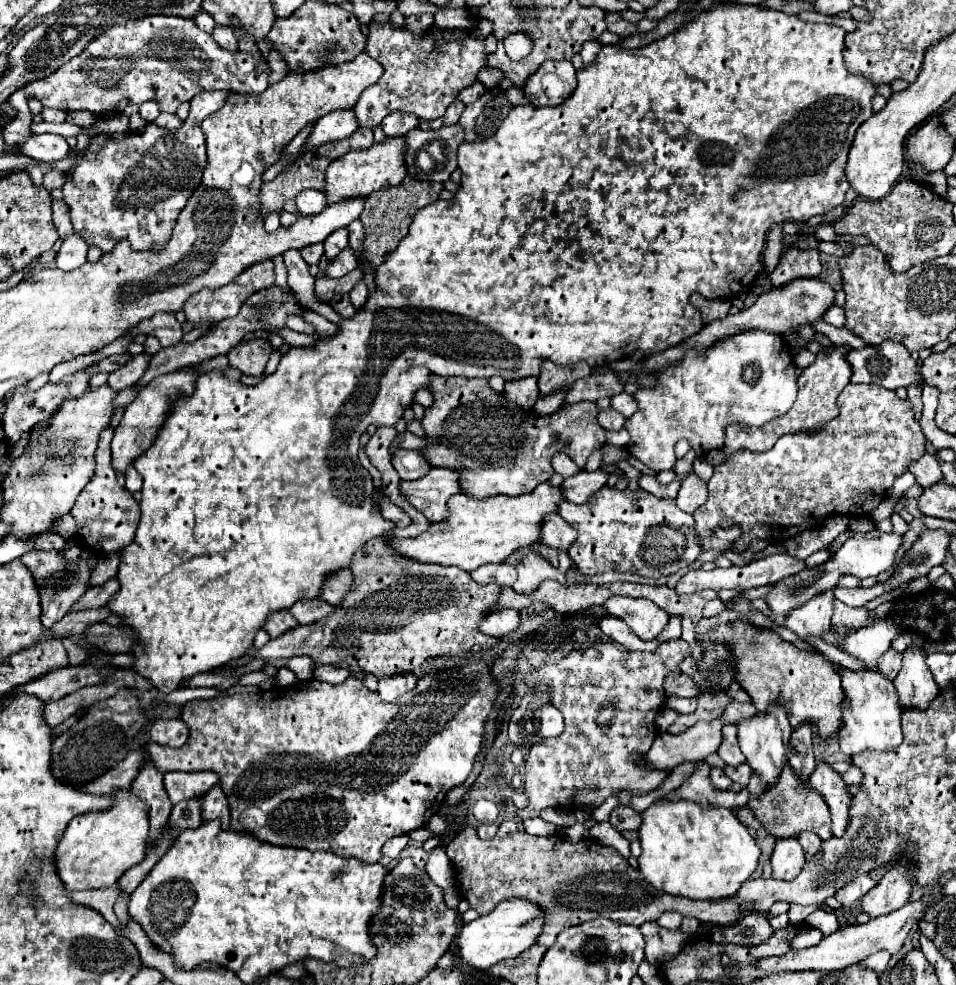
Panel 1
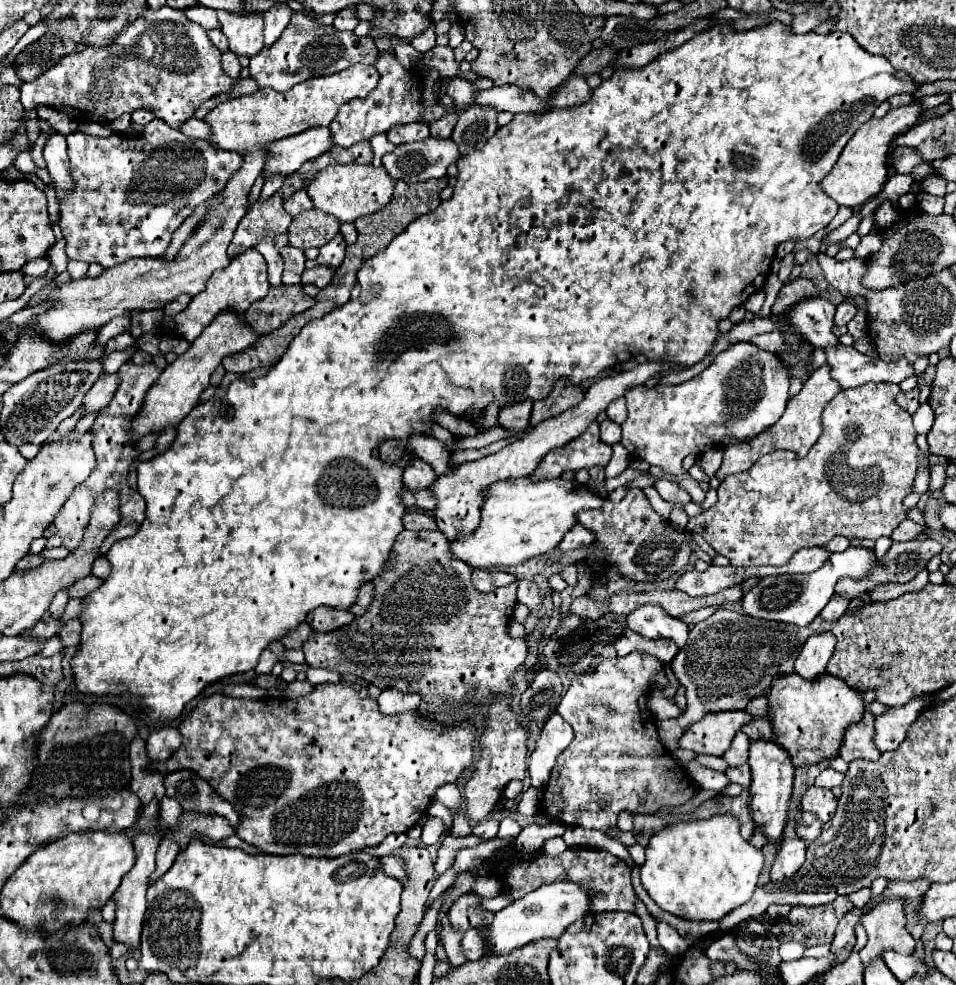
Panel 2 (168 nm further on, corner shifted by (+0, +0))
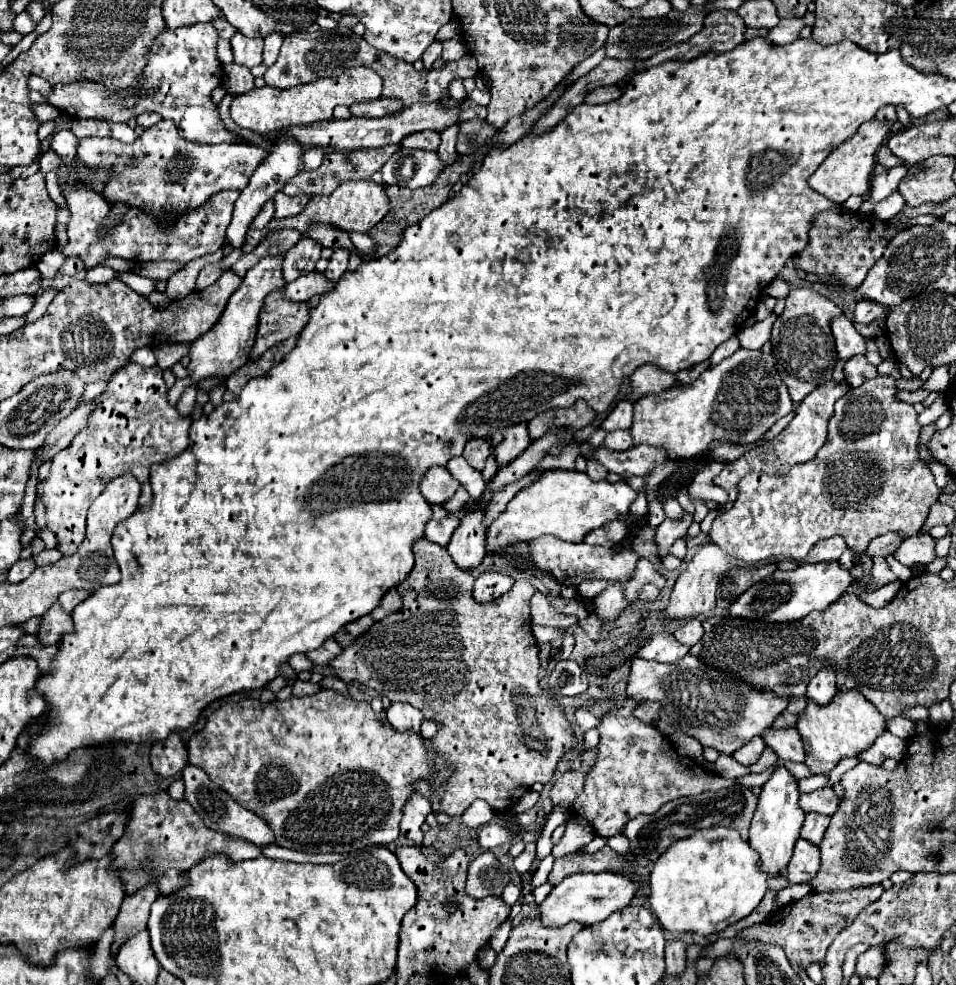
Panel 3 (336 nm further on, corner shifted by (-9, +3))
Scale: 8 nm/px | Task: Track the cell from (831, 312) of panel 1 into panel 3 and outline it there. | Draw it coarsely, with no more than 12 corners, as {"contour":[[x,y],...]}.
{"contour":[[859,301],[855,307],[857,323],[885,319],[889,307]]}

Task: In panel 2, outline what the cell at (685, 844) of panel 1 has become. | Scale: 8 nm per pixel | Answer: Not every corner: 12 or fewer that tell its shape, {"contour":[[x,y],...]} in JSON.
{"contour":[[734,816],[668,826],[640,878],[662,910],[718,922],[764,858]]}

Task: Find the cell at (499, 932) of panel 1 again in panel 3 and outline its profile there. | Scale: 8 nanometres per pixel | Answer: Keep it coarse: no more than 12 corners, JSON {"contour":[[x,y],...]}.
{"contour":[[575,873],[537,905],[543,927],[585,927],[629,905],[623,873]]}

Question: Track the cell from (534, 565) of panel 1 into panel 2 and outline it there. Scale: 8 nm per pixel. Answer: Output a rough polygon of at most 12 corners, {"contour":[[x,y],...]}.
{"contour":[[518,580],[518,602],[534,610],[542,602],[538,584]]}

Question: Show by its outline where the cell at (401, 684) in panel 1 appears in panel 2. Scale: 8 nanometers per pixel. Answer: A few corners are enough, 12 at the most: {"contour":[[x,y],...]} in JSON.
{"contour":[[382,690],[382,714],[402,714],[420,708],[418,694]]}

